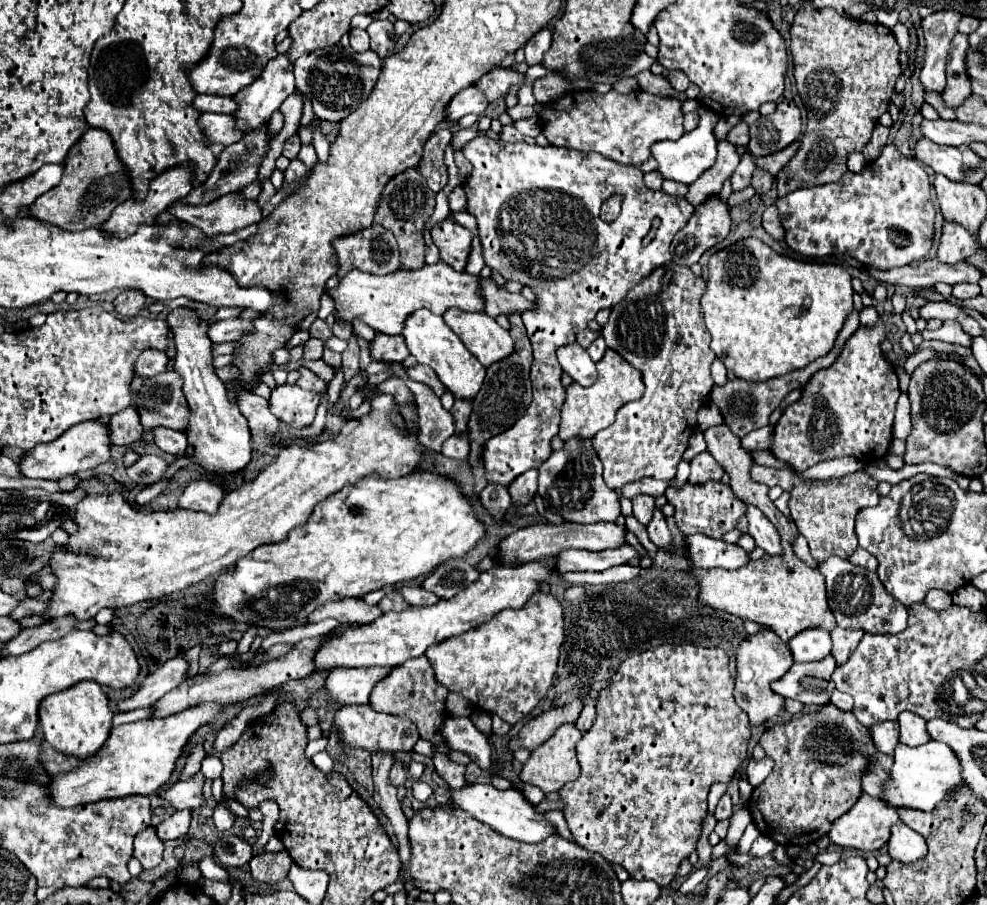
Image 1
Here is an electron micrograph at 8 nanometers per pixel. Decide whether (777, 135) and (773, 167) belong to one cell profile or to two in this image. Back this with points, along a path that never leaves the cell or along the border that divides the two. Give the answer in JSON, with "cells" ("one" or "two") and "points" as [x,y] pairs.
{"cells":"two","points":[[756,158],[782,151],[788,145],[794,144],[794,141],[800,140]]}

